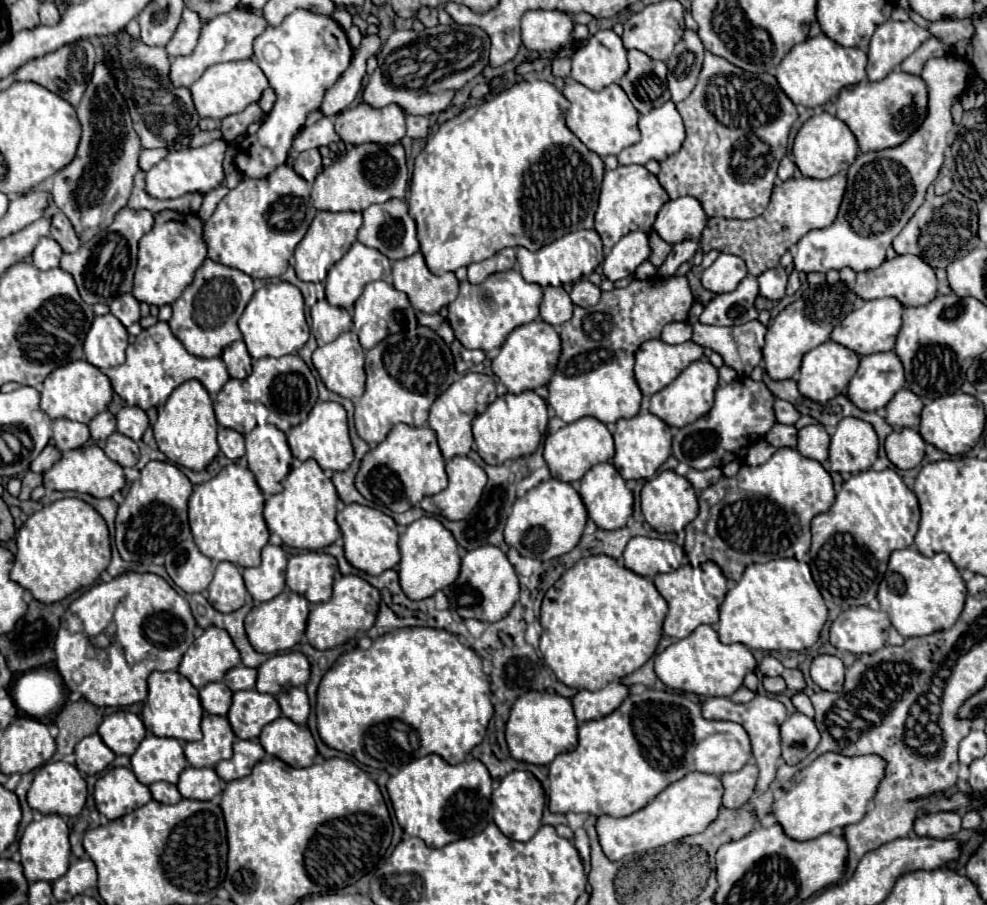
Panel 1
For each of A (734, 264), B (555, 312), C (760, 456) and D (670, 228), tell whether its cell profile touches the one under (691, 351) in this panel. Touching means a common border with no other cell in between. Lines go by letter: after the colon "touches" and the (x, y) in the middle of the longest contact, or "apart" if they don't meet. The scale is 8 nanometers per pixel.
A: apart
B: apart
C: apart
D: apart

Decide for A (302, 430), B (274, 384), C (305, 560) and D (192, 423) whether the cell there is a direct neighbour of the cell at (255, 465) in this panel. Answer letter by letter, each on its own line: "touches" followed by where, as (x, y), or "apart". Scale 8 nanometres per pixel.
A: touches (289, 447)
B: touches (266, 423)
C: apart
D: apart

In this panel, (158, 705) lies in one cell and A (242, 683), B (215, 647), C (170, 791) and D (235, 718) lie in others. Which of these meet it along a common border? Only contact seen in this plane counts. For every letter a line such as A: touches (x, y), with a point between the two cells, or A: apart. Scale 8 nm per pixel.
A: apart
B: touches (188, 679)
C: apart
D: apart

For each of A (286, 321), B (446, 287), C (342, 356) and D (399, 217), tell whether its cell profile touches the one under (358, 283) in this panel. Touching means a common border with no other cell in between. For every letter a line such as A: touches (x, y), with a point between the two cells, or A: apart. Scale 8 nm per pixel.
A: apart
B: touches (390, 271)
C: apart
D: touches (375, 249)

